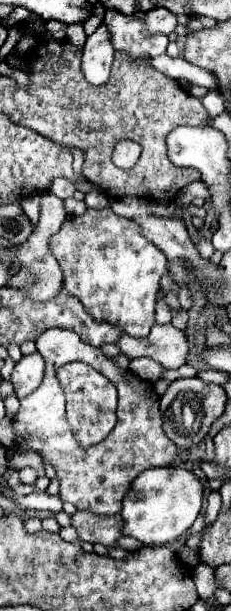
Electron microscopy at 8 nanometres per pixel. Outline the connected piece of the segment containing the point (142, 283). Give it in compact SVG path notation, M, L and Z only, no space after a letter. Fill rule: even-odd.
M109 207L97 211L87 209L81 217L67 217L63 227L51 235L49 239L49 251L57 259L61 271L63 271L63 283L71 295L75 295L85 311L97 319L107 321L113 325L119 325L127 335L131 337L147 337L153 323L155 323L155 301L159 293L159 281L167 271L167 259L159 247L155 247L143 231L139 231L139 225L133 221L115 215Z

